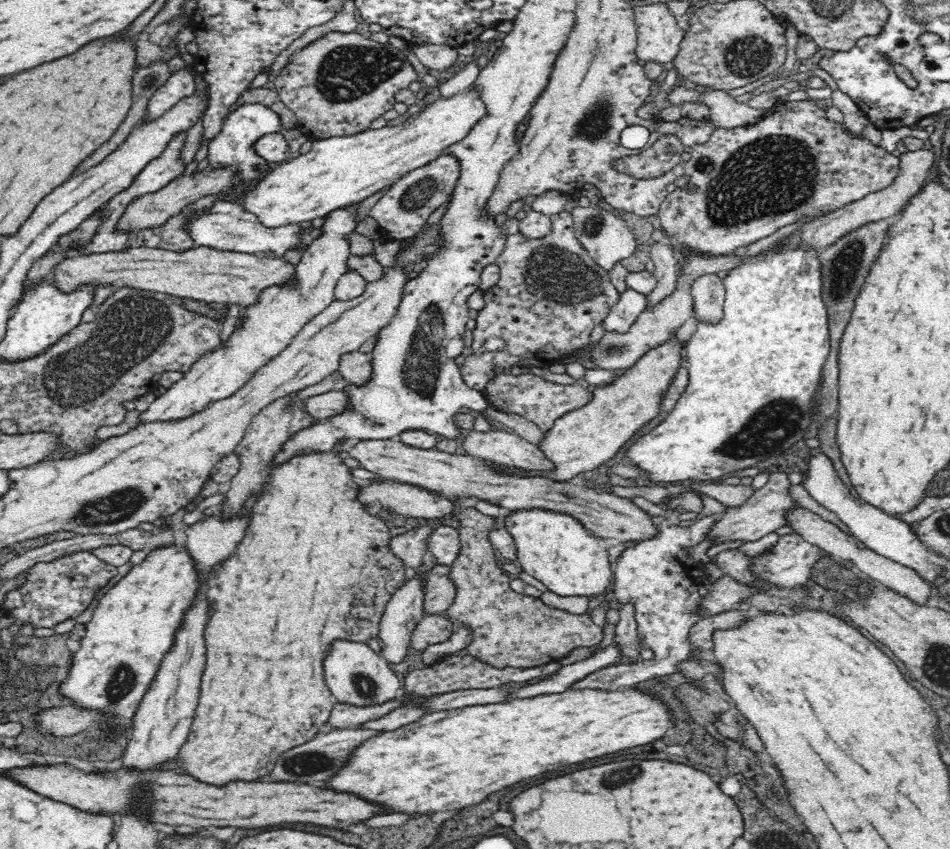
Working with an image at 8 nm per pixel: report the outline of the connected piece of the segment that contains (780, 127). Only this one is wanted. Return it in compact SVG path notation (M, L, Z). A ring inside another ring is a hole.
M812 100L789 103L778 101L771 109L764 112L762 118L754 124L736 128L716 127L705 143L692 147L687 151L687 156L682 163L682 167L682 174L685 174L688 182L666 195L664 203L660 206L659 212L657 213L658 221L656 224L671 239L672 244L670 246L679 256L678 270L680 270L681 260L690 251L701 255L732 255L738 247L747 247L750 244L758 242L758 240L762 240L762 238L774 234L777 230L785 226L802 220L802 218L812 218L822 213L830 213L836 209L843 208L852 201L864 198L864 196L871 192L878 192L879 190L885 189L888 185L892 184L900 171L899 157L897 155L889 153L881 146L872 145L864 136L860 137L860 135L854 135L854 133L848 132L843 124L830 121L826 117L826 111L816 105L816 102Z

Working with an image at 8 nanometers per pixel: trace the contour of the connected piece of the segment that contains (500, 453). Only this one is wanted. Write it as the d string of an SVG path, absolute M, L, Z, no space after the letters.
M490 428L479 432L470 429L463 436L463 447L467 454L525 471L549 471L552 461L539 449L538 445L524 440L520 435Z

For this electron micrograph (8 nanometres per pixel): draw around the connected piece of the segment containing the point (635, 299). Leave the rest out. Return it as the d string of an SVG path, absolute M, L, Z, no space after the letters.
M632 288L620 293L618 302L612 306L602 324L606 331L626 332L646 310L646 295Z

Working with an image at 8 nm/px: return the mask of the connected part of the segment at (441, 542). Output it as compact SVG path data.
M447 525L435 528L427 540L427 547L432 552L436 565L451 565L460 552L458 529Z

